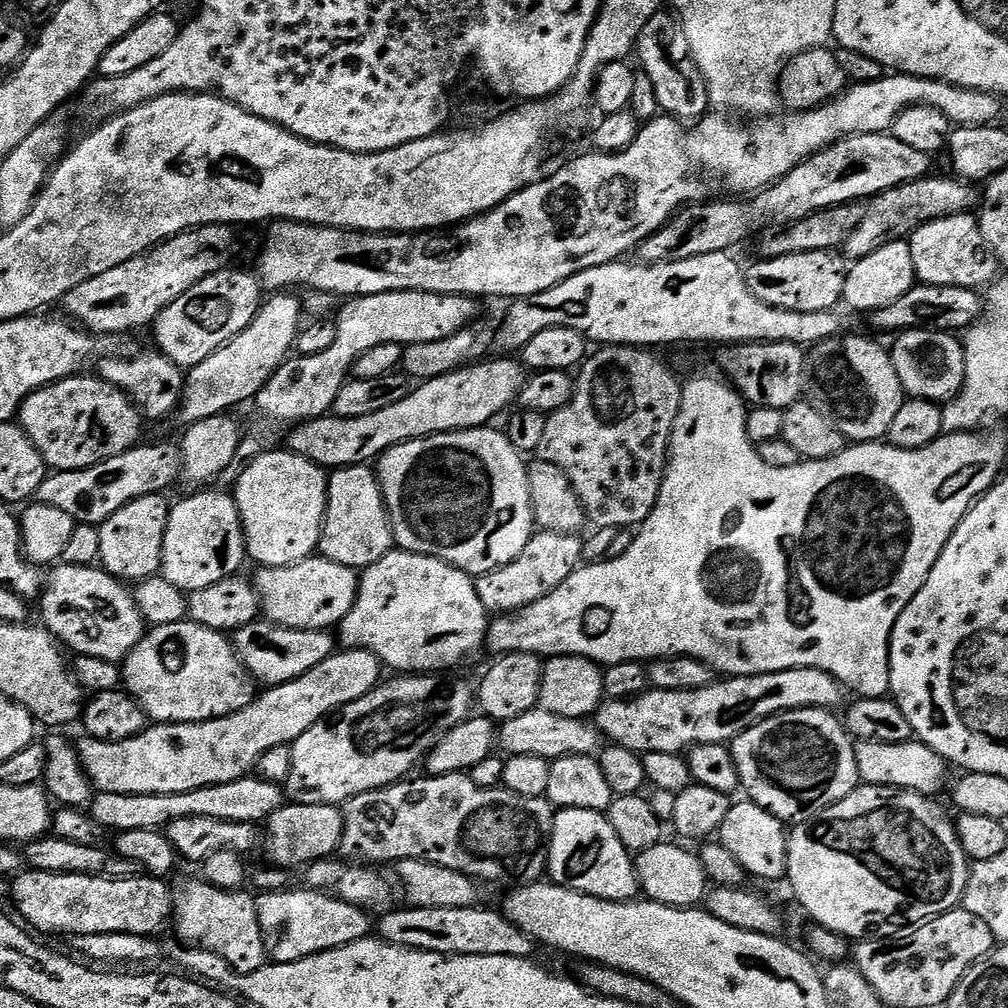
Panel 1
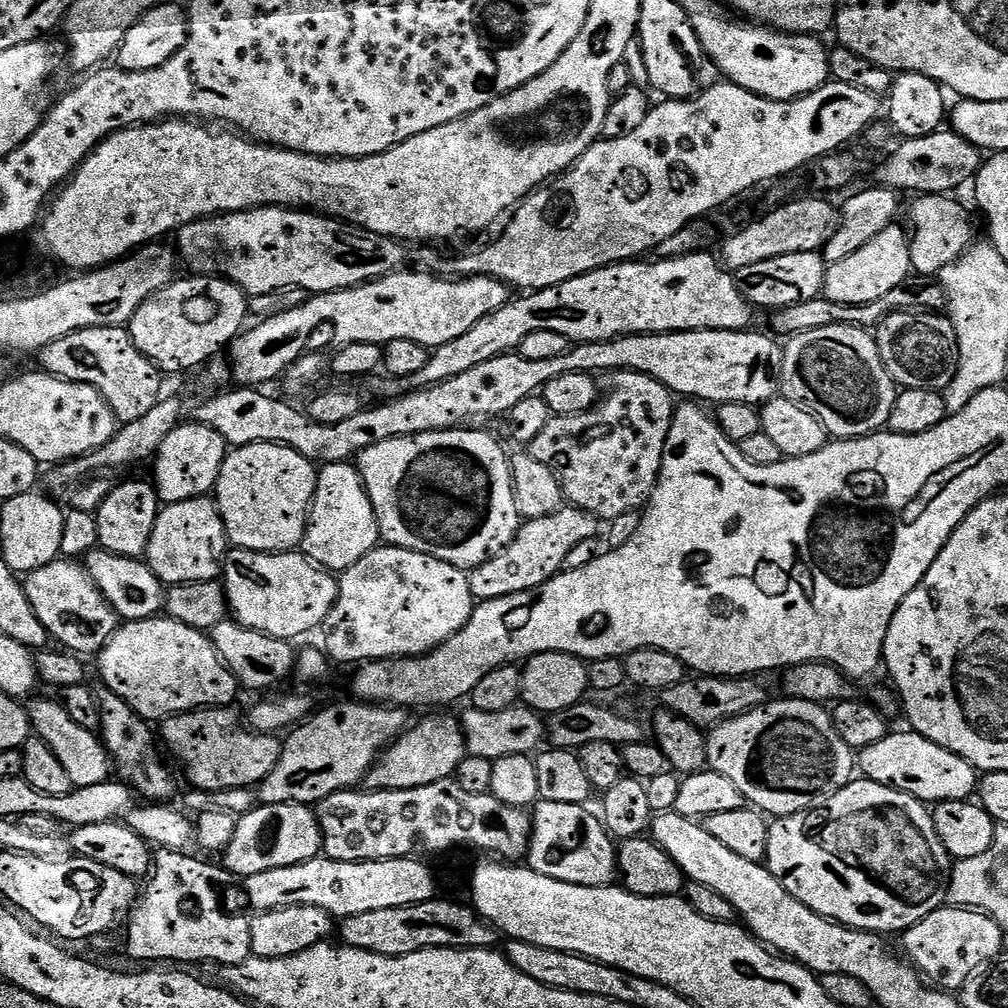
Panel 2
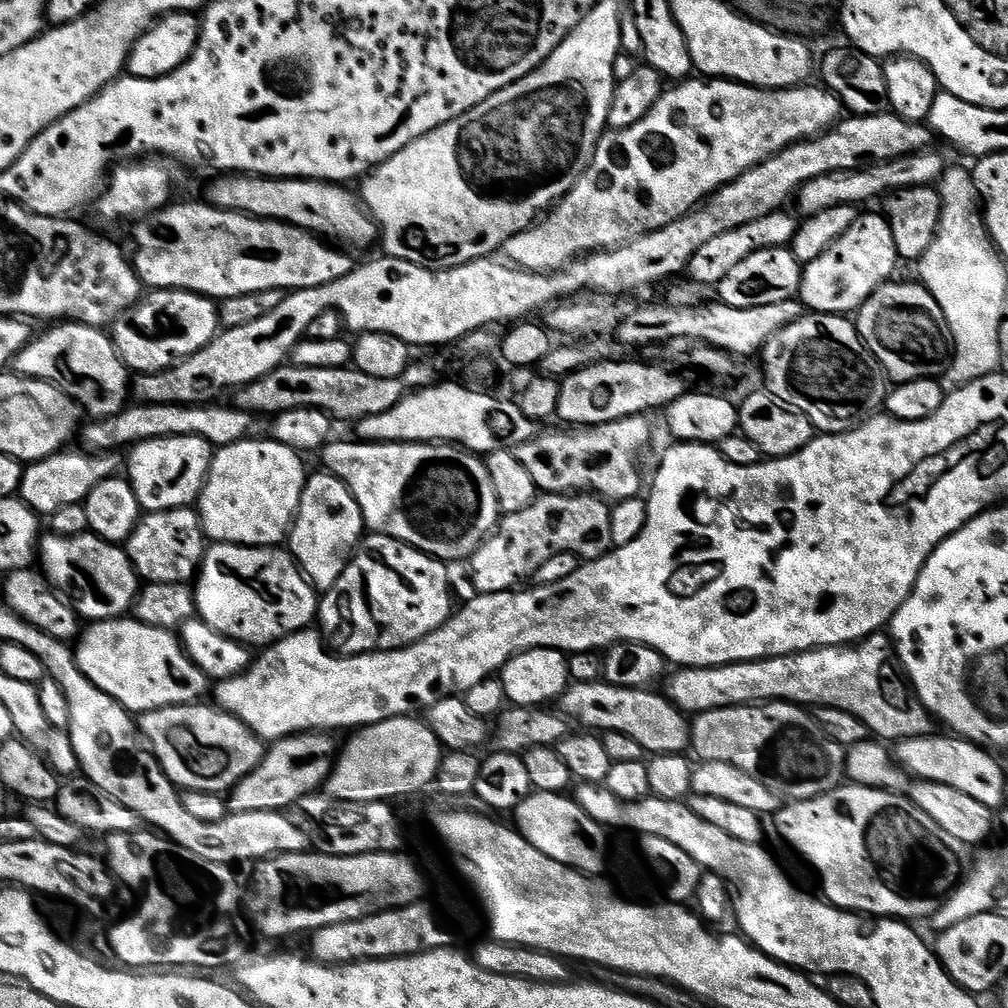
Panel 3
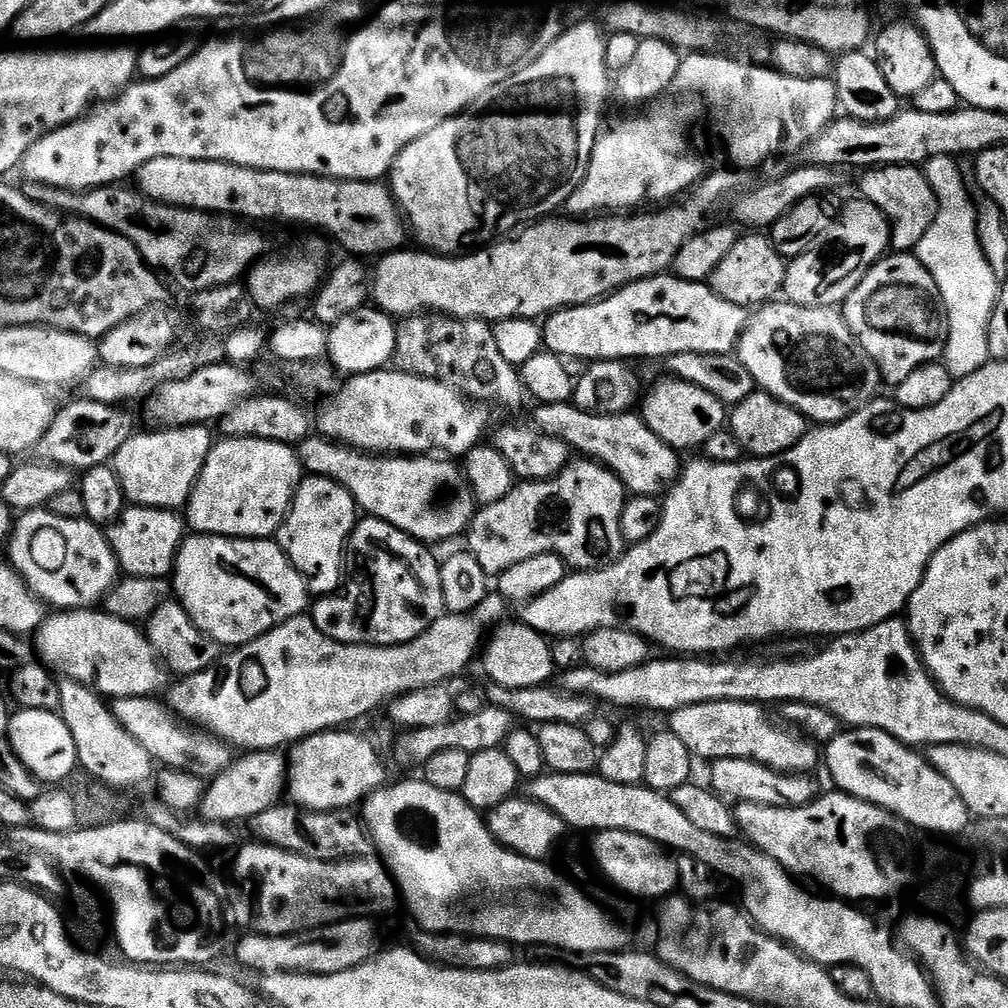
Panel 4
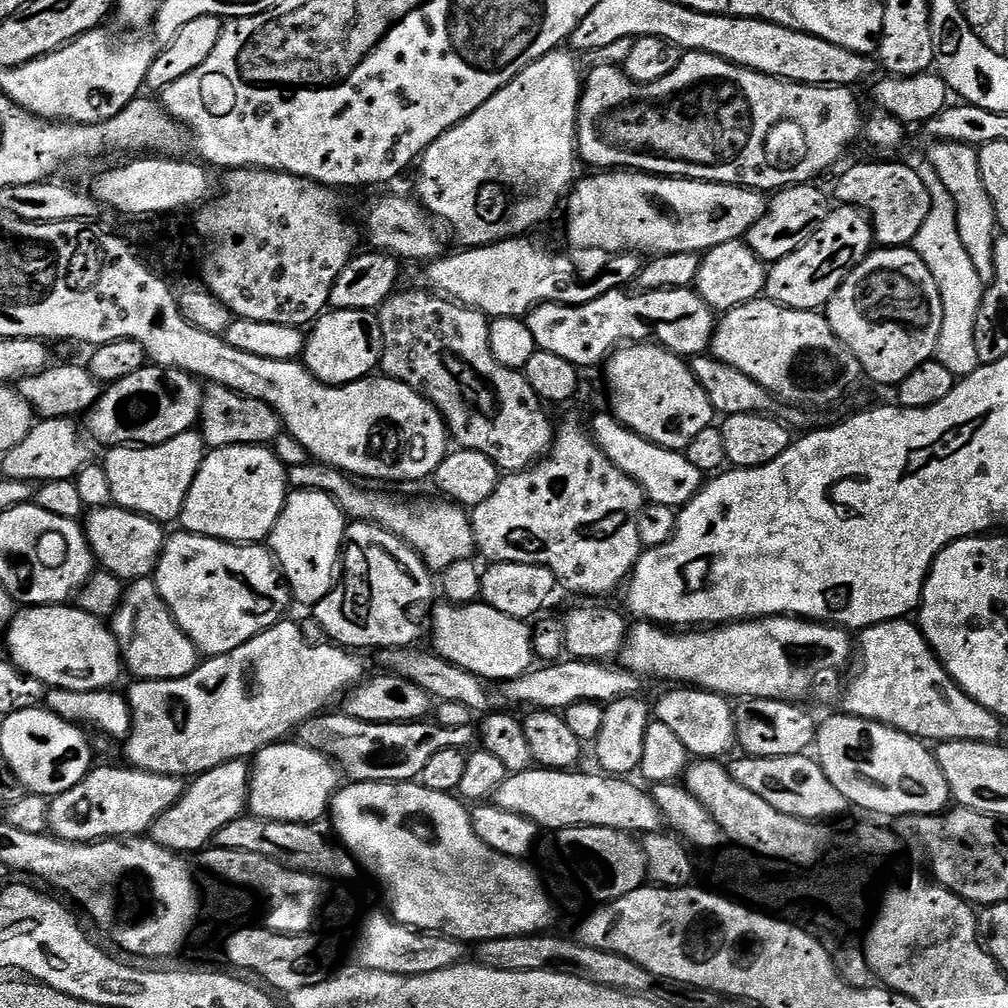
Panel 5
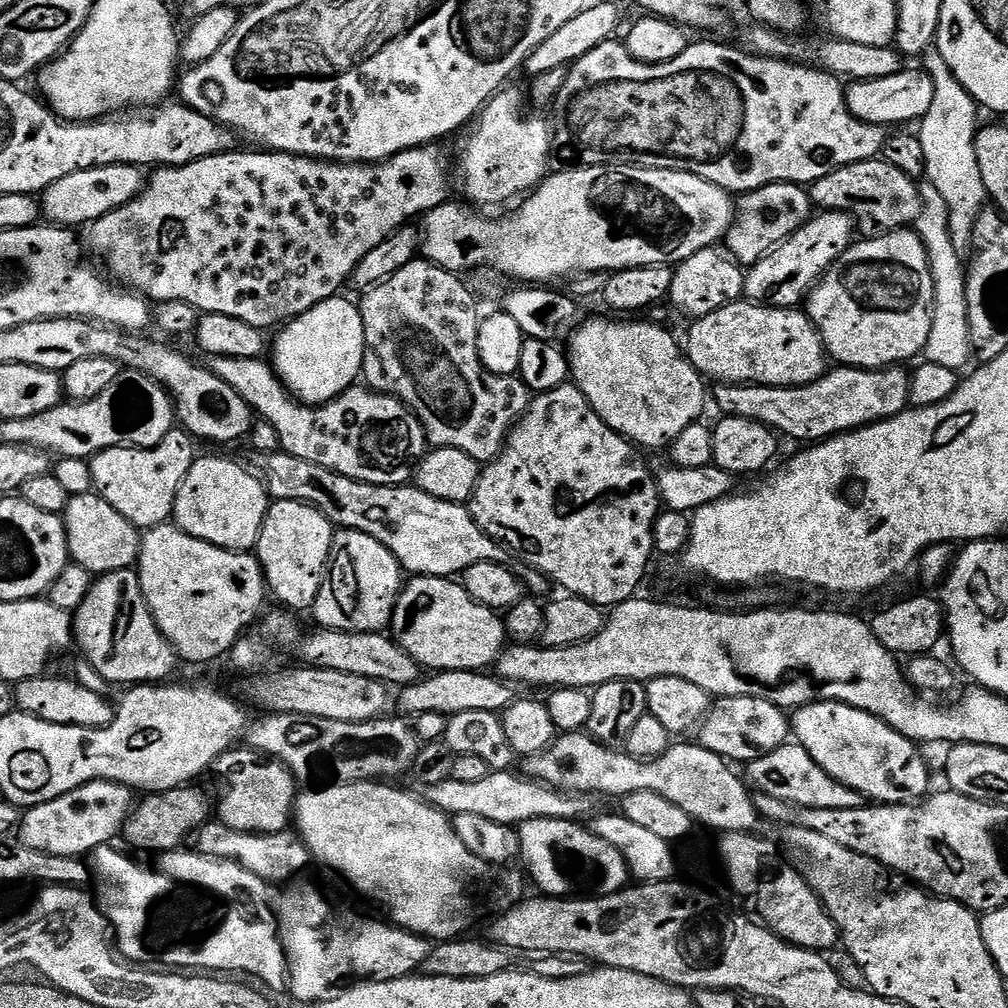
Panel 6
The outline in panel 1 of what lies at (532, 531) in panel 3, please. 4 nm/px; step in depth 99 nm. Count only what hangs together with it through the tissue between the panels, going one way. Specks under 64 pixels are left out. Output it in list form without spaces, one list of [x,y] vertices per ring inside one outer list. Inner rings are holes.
[[[537,531],[530,538],[526,550],[522,550],[514,562],[502,566],[496,572],[487,572],[476,580],[482,606],[492,614],[511,614],[549,596],[570,578],[572,572],[581,567],[580,555],[584,552],[584,544],[580,538],[576,534]]]

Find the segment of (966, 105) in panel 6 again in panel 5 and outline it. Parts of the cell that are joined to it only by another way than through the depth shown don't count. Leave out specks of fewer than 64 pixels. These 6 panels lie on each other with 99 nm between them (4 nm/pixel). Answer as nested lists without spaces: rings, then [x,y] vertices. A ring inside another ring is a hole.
[[[936,142],[931,146],[933,148],[926,156],[926,163],[934,166],[938,178],[942,180],[942,186],[946,186],[950,198],[954,198],[958,218],[958,238],[962,238],[962,246],[966,246],[966,254],[970,254],[974,270],[978,270],[982,278],[991,278],[994,274],[994,246],[998,239],[998,225],[992,199],[990,194],[986,194],[986,186],[982,182],[977,149],[970,144],[951,142]]]

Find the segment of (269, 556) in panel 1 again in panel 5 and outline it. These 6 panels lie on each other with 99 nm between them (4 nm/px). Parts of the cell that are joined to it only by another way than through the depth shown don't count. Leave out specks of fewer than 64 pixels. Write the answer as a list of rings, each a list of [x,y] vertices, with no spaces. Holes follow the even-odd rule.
[[[239,444],[238,446],[226,446],[225,448],[211,449],[205,455],[202,466],[198,470],[198,474],[194,478],[194,482],[190,486],[190,490],[186,494],[186,502],[180,511],[180,518],[178,521],[179,527],[186,532],[193,532],[195,536],[209,536],[215,540],[226,540],[229,544],[258,544],[267,541],[268,537],[272,535],[274,526],[278,522],[278,518],[284,509],[284,503],[288,501],[288,494],[290,491],[290,480],[286,475],[286,465],[282,463],[272,452],[271,447],[261,446],[258,444]]]

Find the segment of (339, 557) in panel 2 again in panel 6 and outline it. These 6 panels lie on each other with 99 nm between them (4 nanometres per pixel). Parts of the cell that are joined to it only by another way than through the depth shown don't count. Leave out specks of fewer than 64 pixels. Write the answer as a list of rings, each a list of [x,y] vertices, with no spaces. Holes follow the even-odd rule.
[[[277,500],[269,503],[268,513],[256,539],[254,555],[264,571],[264,582],[269,593],[281,600],[288,610],[311,609],[324,585],[332,555],[334,526],[314,506]]]

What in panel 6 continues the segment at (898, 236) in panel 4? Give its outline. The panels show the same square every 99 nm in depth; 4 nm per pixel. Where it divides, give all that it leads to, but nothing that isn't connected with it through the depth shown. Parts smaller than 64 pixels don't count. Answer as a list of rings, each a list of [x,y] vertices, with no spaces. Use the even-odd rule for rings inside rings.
[[[882,158],[842,166],[826,178],[815,180],[810,185],[812,203],[817,209],[829,212],[844,212],[857,225],[876,228],[877,233],[895,232],[915,225],[920,213],[920,189],[917,181],[898,166],[890,166]]]

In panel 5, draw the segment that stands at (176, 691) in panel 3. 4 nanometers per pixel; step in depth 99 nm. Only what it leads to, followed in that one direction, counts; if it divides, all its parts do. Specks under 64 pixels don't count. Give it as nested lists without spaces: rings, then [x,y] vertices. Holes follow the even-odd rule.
[[[63,604],[24,606],[8,626],[7,659],[18,670],[38,678],[49,689],[89,692],[99,688],[115,689],[126,669],[120,659],[120,647],[109,625],[99,616]]]

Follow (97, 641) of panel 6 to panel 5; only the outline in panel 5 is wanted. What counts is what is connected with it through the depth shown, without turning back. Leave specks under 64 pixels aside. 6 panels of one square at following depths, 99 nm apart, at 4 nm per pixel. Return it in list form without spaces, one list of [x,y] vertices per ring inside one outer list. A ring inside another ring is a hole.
[[[155,579],[133,580],[110,617],[110,629],[120,647],[120,659],[136,680],[177,680],[186,678],[202,662],[202,653],[178,626],[166,602],[160,597]]]

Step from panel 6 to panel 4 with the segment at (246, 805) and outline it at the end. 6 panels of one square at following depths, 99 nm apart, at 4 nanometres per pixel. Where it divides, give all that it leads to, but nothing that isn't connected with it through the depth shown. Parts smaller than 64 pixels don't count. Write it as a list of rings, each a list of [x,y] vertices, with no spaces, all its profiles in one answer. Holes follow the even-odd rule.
[[[329,730],[316,736],[308,736],[291,749],[292,757],[286,760],[286,796],[295,807],[307,808],[309,812],[338,812],[351,809],[372,795],[378,788],[385,787],[384,760],[380,752],[356,730]]]

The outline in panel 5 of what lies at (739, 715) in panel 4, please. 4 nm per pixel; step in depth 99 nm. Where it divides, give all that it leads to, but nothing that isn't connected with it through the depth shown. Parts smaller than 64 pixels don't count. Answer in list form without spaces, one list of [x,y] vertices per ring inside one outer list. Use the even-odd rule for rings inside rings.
[[[676,686],[673,689],[662,695],[656,704],[653,703],[652,714],[681,739],[689,755],[697,759],[715,759],[735,747],[735,713],[727,697],[694,686]]]

